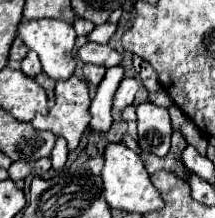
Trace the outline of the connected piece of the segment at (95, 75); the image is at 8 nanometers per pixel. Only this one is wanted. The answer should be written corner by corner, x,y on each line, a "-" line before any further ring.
85,65
85,67
83,67
85,81
87,81
87,83
93,83
93,85
99,85
99,83
101,83
105,71
107,71
107,69
101,67
101,65

